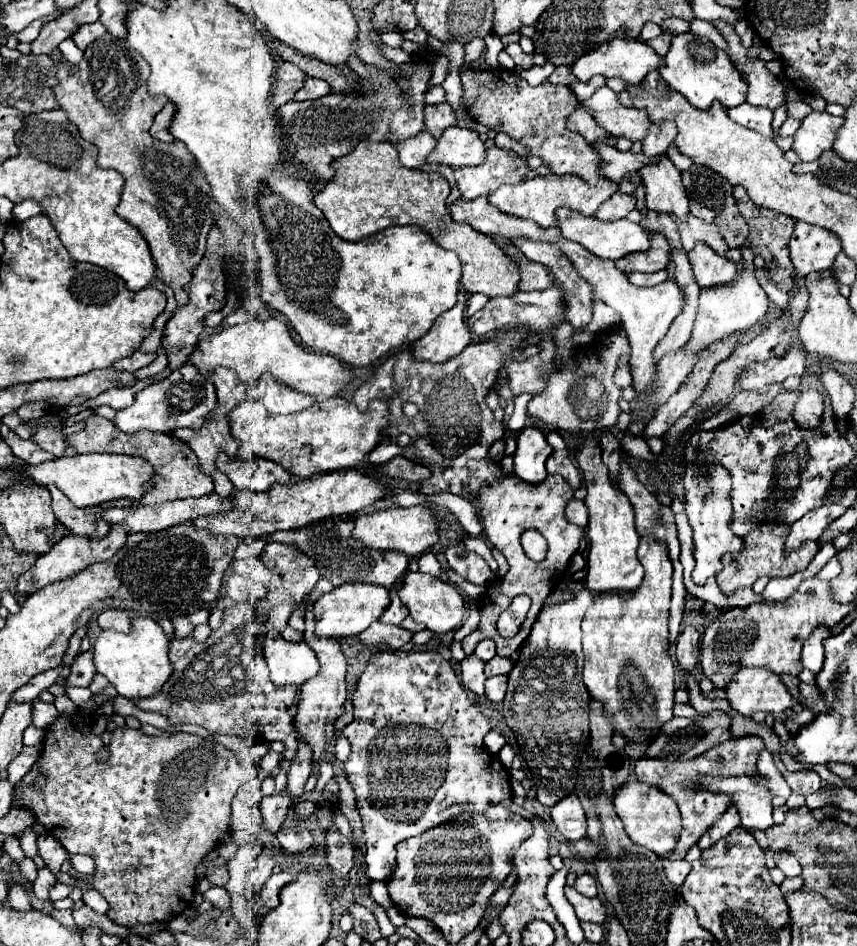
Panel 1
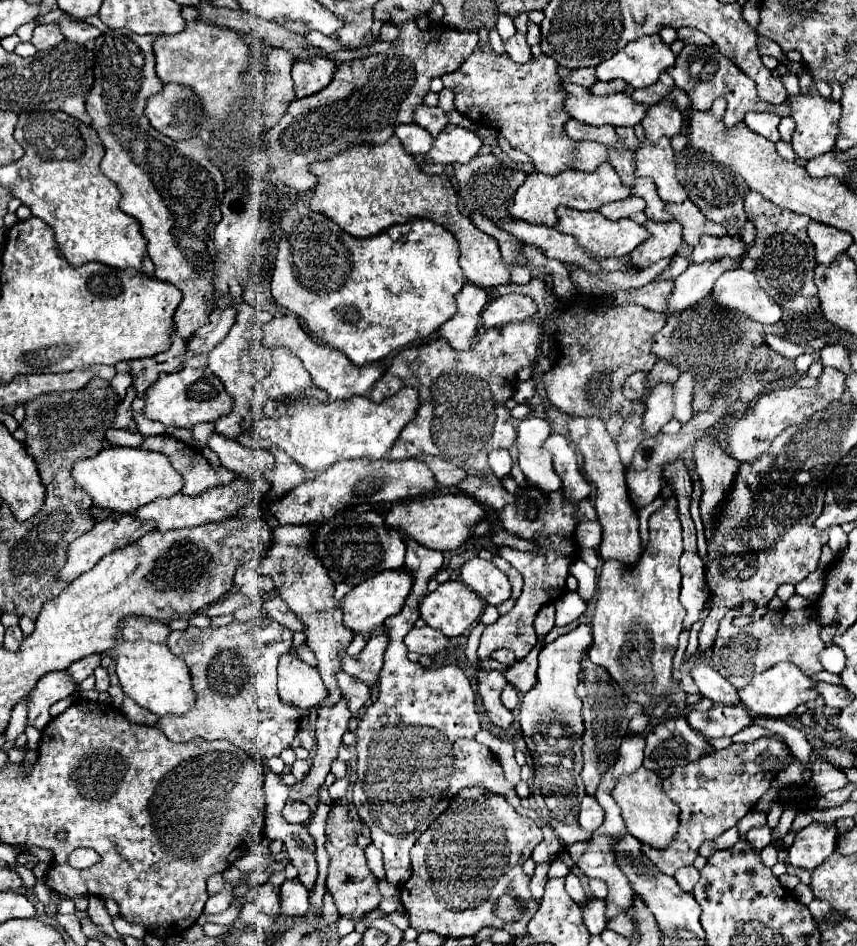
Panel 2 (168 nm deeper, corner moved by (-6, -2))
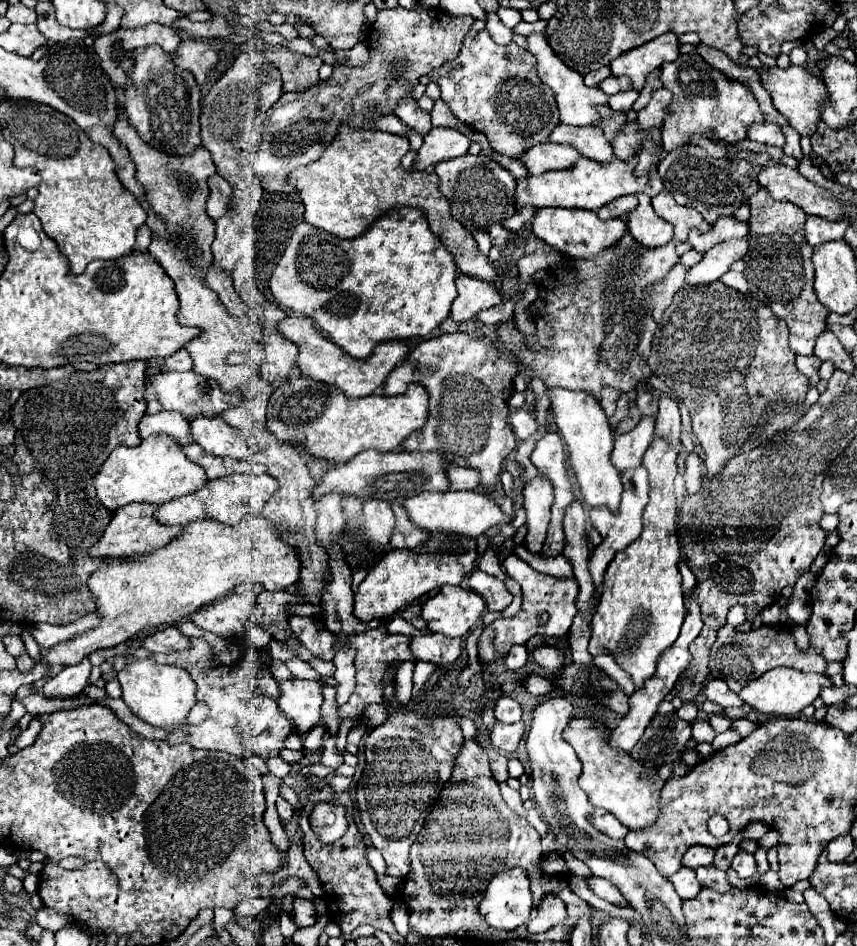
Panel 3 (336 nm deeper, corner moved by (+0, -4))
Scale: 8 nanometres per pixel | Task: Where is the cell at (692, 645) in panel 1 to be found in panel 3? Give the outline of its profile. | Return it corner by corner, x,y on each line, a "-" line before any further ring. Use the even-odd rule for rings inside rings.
710,679
710,681
704,685
702,693
706,695
708,701
718,703
718,705
722,705
722,707
740,707
740,705
742,705
742,701
738,699
738,695
732,693
722,679

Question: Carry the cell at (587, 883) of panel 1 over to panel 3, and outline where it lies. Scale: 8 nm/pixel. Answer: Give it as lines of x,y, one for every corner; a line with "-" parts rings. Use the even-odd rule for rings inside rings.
592,877
592,879
588,879
588,887
590,887
598,897
602,897
602,899
606,899
606,901
610,901
610,903
626,905
624,899
622,899
622,895
620,895
620,891
616,891
616,887
614,887
610,881
606,881
606,879

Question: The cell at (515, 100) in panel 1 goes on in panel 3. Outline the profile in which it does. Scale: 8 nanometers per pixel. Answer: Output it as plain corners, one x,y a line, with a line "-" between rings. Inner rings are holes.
486,29
470,31
460,55
436,67
428,77
440,87
450,111
474,131
484,133
492,149
506,157
520,159
536,143
548,143
550,131
560,123
552,91
536,75
536,57
516,43
500,47

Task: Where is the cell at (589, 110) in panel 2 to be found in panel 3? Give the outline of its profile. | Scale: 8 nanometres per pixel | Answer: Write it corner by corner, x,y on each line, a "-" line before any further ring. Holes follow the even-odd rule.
530,35
528,37
528,51
536,57
538,61
538,77
544,85
548,85
554,91
558,109
560,109
560,123
564,125
574,125
574,127
584,127
584,125
594,125
596,121
602,119
602,115
598,113
600,105
608,105
608,95
604,95
604,91
596,89
596,87
586,87
582,81
582,75
568,69
556,55
554,51
548,47
544,35

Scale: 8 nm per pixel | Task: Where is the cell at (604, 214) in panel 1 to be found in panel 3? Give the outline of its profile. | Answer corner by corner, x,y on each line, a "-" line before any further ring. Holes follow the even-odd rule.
624,195
624,197
614,199
612,203
604,205
604,207
598,211
598,217
600,217
602,221
614,219
614,217
626,217
632,209
636,209
636,205
638,205
636,195

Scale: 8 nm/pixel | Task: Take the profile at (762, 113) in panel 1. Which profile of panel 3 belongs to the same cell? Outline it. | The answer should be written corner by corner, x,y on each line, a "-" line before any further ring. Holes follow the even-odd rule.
752,123
748,127
748,139
758,141
758,143
766,143
766,145
776,145
782,147
784,145
784,135
780,131
778,125
774,123

